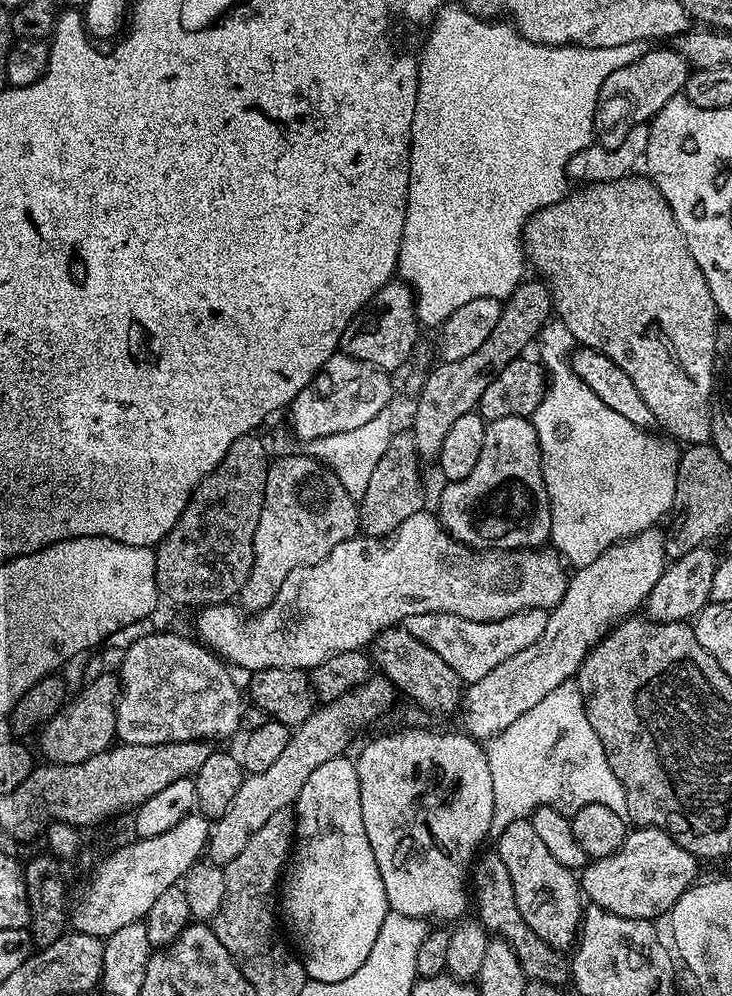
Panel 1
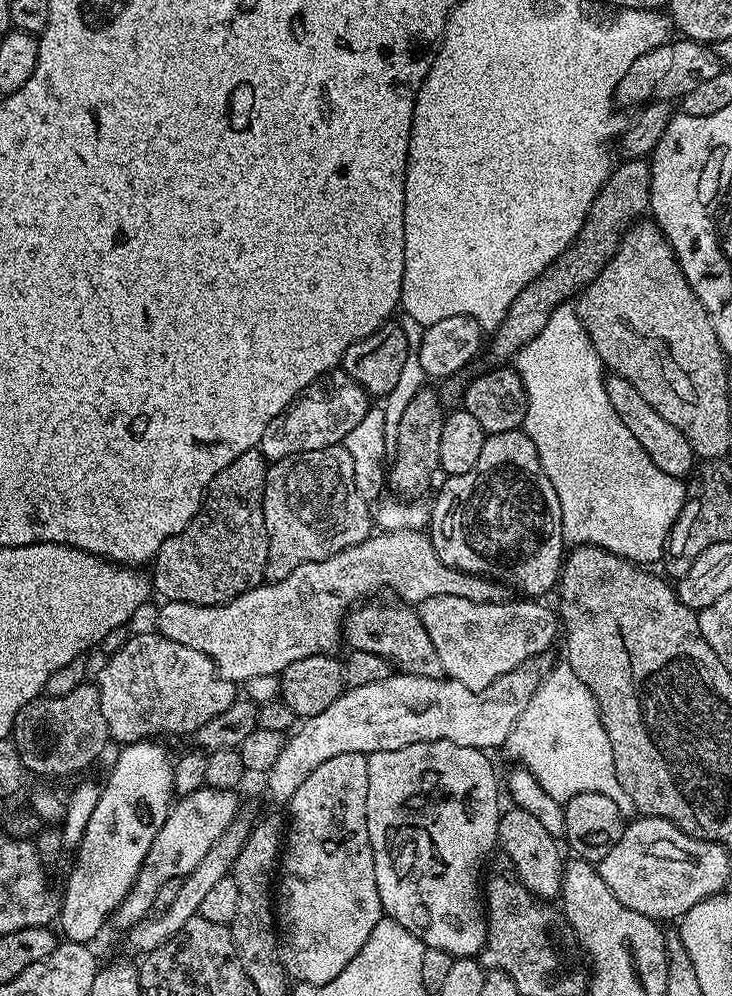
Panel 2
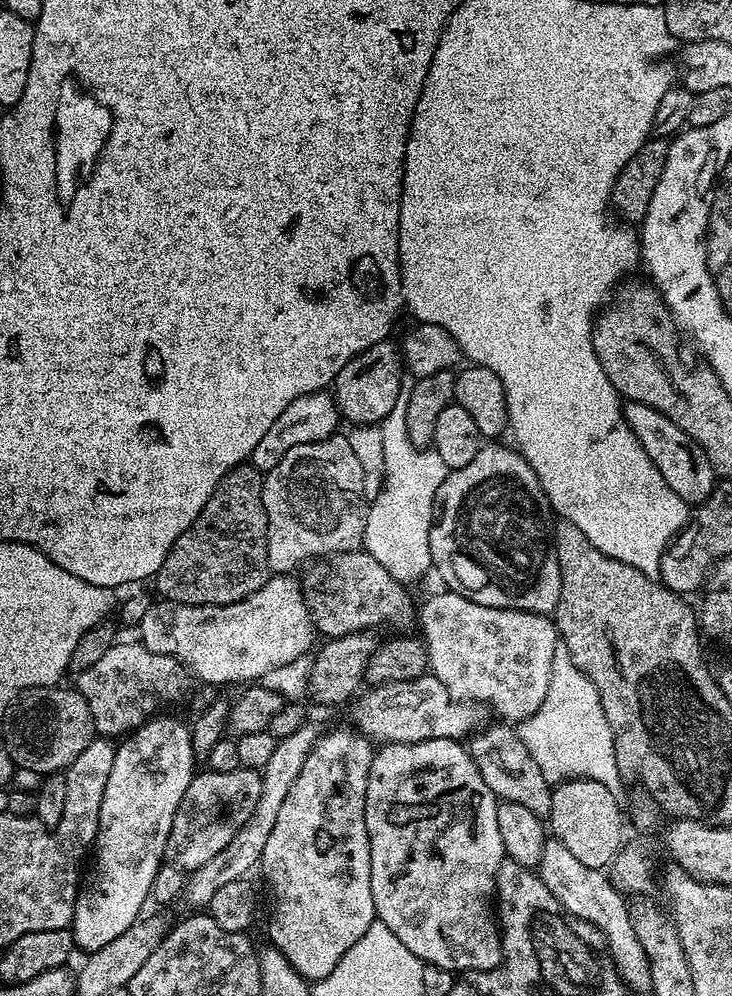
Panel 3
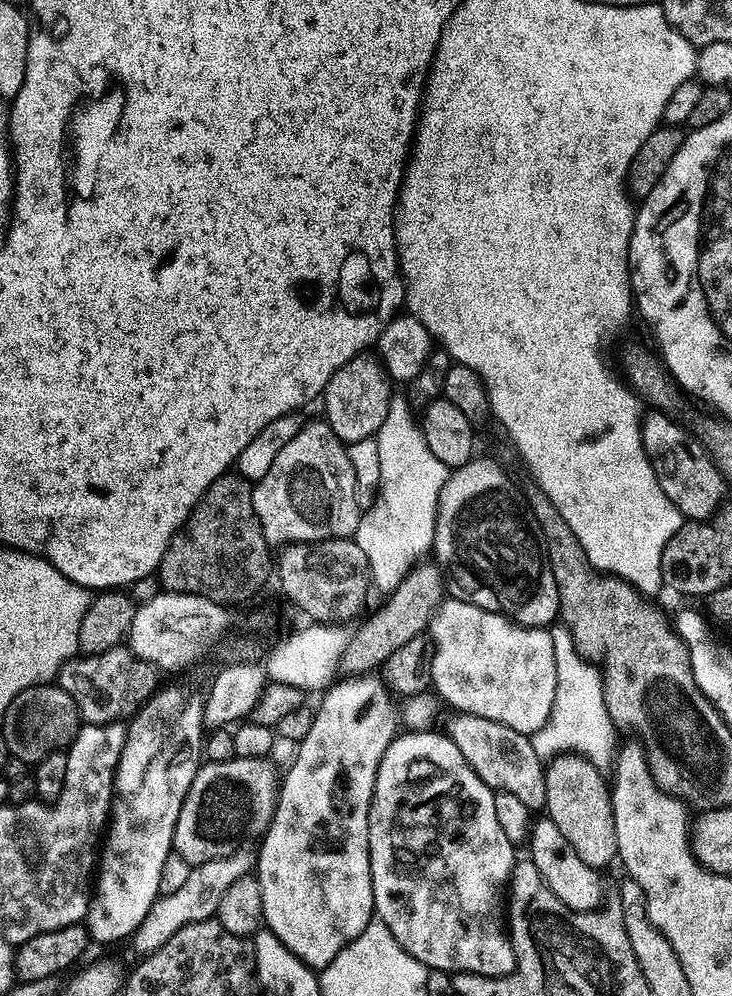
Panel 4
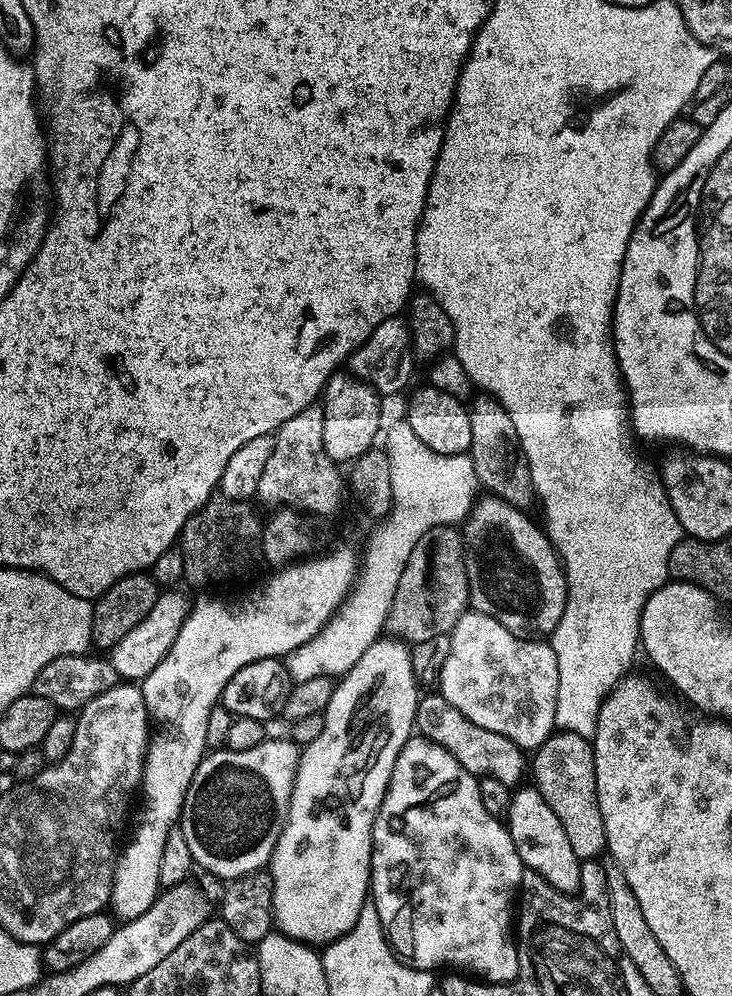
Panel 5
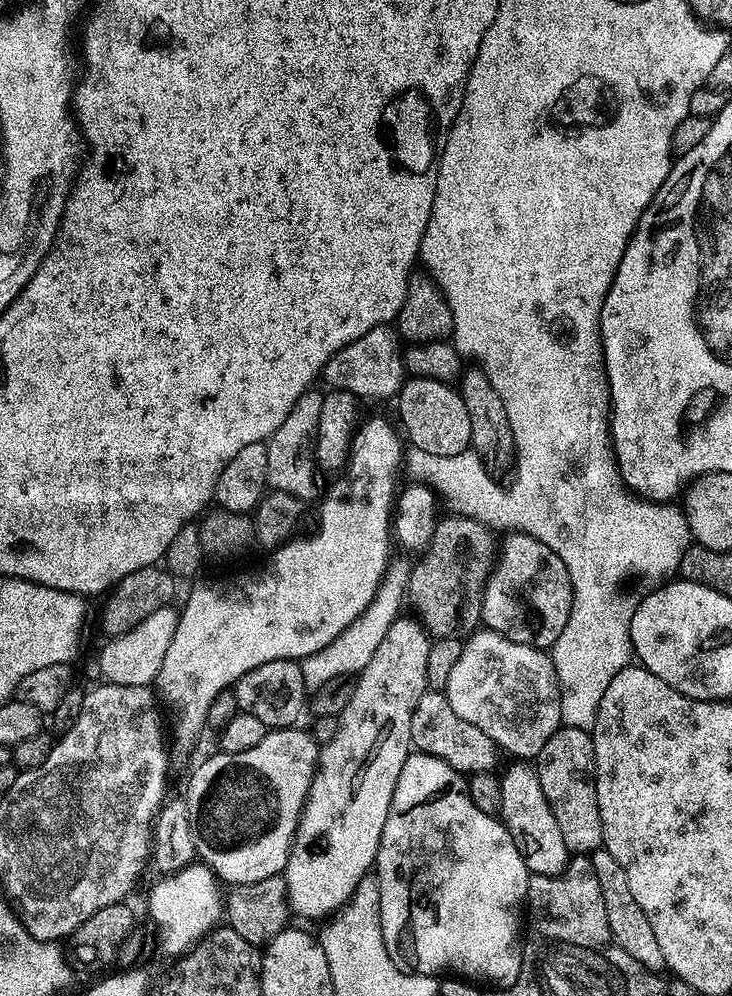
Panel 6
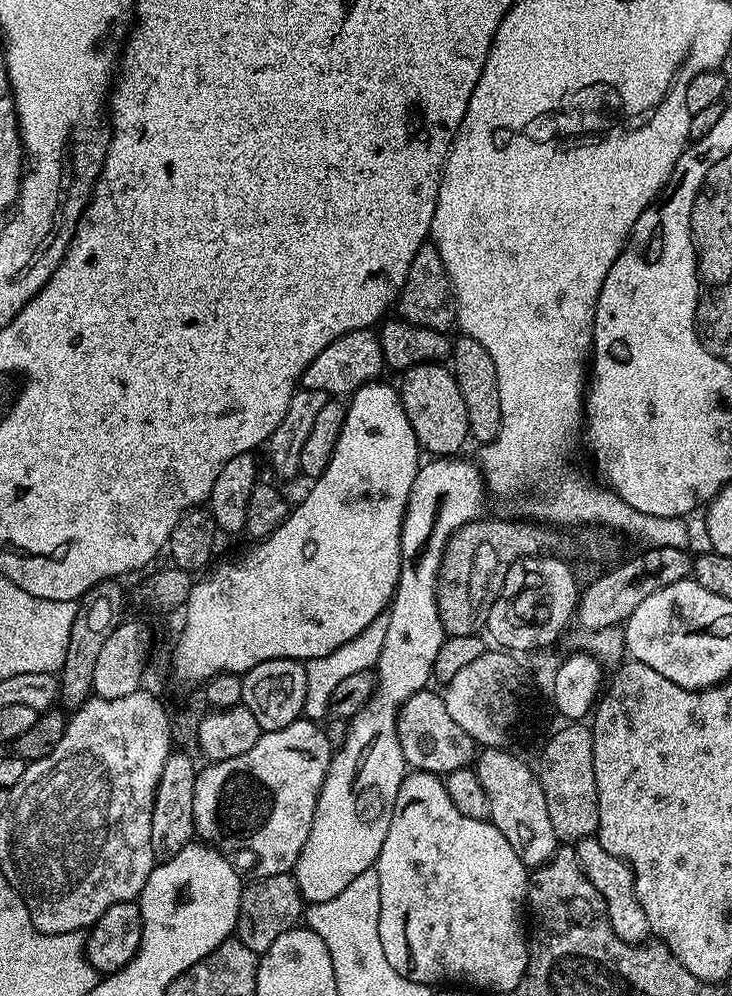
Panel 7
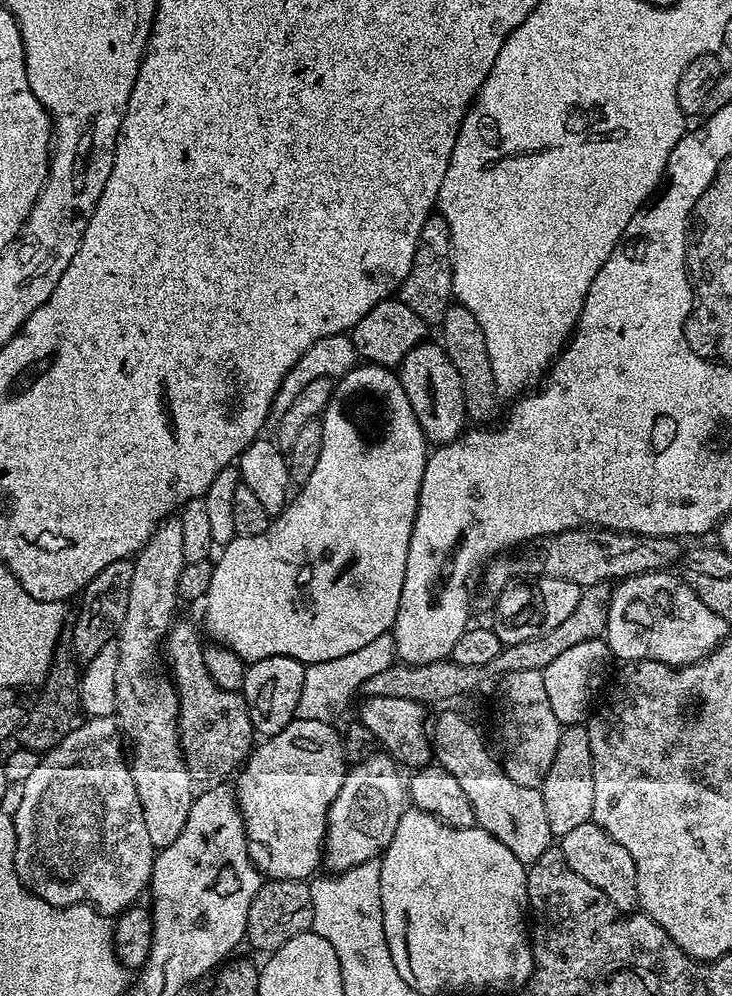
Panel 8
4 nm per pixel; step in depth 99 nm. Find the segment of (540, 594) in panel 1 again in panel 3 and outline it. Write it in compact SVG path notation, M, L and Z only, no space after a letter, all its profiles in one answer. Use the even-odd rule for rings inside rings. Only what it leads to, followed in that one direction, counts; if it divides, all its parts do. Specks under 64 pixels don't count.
M292 574L269 575L262 590L233 604L212 607L167 602L153 603L140 622L138 633L140 633L139 643L156 654L166 654L183 662L189 673L199 683L201 680L204 684L241 683L240 685L243 685L245 682L260 682L263 676L275 667L286 666L295 659L307 657L318 640L316 625L312 622L312 614L308 609L308 603L304 600L301 581Z

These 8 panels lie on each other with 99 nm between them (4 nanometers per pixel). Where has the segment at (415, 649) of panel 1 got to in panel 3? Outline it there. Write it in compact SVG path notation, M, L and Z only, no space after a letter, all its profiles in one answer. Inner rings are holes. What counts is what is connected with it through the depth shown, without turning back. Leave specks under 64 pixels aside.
M339 552L336 556L327 557L326 562L313 563L308 570L302 576L304 600L321 637L335 638L377 630L383 624L393 624L396 630L404 630L411 620L413 623L414 604L412 608L409 589L391 577L382 563L369 552Z

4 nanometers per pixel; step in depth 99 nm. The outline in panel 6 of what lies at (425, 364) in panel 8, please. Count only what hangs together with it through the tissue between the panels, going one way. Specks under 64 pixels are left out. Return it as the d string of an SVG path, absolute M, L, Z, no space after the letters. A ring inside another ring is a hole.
M413 376L405 379L398 393L400 400L400 424L404 427L403 435L408 438L411 447L421 448L431 454L463 456L469 451L472 439L470 438L470 414L466 410L466 402L462 402L459 391L453 385L443 384L434 378Z

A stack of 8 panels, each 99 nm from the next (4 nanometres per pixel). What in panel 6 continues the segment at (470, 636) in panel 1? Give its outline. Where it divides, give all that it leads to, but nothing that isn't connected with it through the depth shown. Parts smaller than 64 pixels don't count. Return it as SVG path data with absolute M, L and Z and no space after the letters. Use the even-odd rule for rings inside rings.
M476 631L480 632L474 633L468 641L463 641L458 662L454 662L454 670L450 670L446 689L450 706L454 706L454 714L458 714L458 718L466 718L466 722L478 726L478 730L489 736L497 748L507 755L509 752L512 758L531 761L542 750L542 746L546 746L546 738L550 738L550 734L554 734L562 726L560 683L552 657L547 651L519 644L497 632Z

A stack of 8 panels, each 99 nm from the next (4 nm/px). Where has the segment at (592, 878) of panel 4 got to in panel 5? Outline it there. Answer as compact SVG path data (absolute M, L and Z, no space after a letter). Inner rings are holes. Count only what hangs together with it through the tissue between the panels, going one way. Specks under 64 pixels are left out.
M535 786L524 787L517 787L513 791L512 805L506 813L506 827L518 850L520 860L527 871L536 872L559 892L575 893L580 886L582 861L578 854L574 854L570 841L566 839L566 830L562 830L562 822L558 822L554 810L546 806L540 791Z

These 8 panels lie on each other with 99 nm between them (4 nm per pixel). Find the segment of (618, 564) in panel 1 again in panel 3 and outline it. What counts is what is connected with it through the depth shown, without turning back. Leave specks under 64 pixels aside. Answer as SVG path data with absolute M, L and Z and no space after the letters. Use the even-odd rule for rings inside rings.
M431 674L419 676L410 682L382 684L367 690L368 693L365 691L355 701L360 711L359 727L369 740L381 745L413 744L438 738L463 741L486 724L485 705L452 696L450 690L446 690L446 686ZM307 722L289 737L277 739L274 754L262 770L262 795L258 798L258 806L254 810L254 814L250 816L246 826L242 826L242 830L238 830L238 834L234 834L230 846L226 846L226 850L214 854L214 858L210 858L210 862L206 862L206 866L202 866L197 872L193 872L187 877L182 900L192 907L189 909L207 909L210 898L214 898L214 894L221 886L226 886L235 880L245 879L249 875L248 871L259 865L262 850L266 850L266 838L270 838L270 830L274 830L274 821L278 819L278 810L282 810L282 802L286 802L286 794L290 794L290 786L294 786L294 780L298 778L298 774L302 774L302 766L312 753L317 739L318 731L316 732L312 722Z

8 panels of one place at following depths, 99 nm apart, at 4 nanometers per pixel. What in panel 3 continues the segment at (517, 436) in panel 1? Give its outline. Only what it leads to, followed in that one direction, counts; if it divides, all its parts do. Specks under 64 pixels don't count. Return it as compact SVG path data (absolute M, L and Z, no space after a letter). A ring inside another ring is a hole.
M488 442L474 454L470 462L461 468L453 468L441 484L437 492L435 503L435 516L432 519L432 529L429 532L429 553L432 555L434 572L444 579L443 587L449 592L457 592L462 598L470 598L470 602L478 602L478 606L490 606L491 608L509 608L519 612L537 612L543 616L555 613L560 597L560 571L558 570L558 558L552 549L552 530L554 527L554 513L552 505L548 503L546 494L542 490L542 482L538 474L526 462L526 458L515 447L500 444L504 442ZM480 564L492 575L492 580L480 580Z

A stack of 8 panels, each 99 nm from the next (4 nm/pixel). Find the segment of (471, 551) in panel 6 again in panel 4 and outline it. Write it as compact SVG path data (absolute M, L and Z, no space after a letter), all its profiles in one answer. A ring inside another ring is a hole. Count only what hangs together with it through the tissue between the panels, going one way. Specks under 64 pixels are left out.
M424 563L412 567L402 578L401 584L387 593L385 600L388 601L373 616L366 617L358 628L355 627L346 655L349 673L364 674L377 669L390 658L390 654L394 654L394 650L406 646L410 638L425 635L429 631L432 616L446 599L446 576L438 563Z

